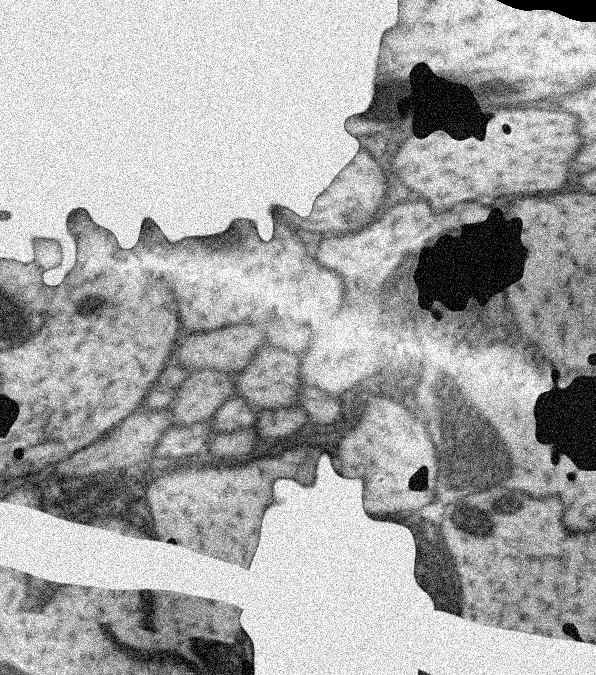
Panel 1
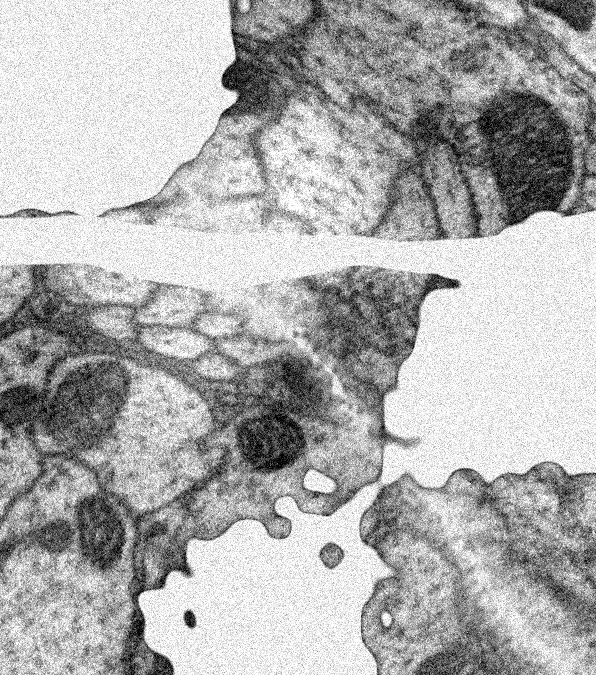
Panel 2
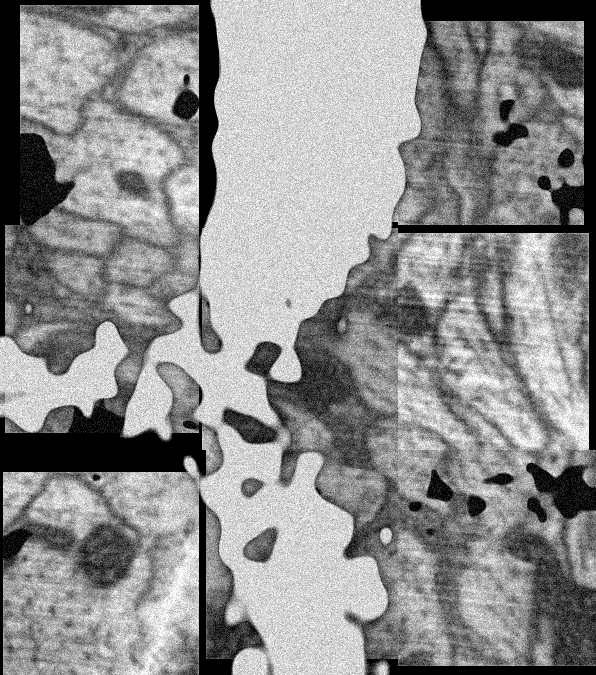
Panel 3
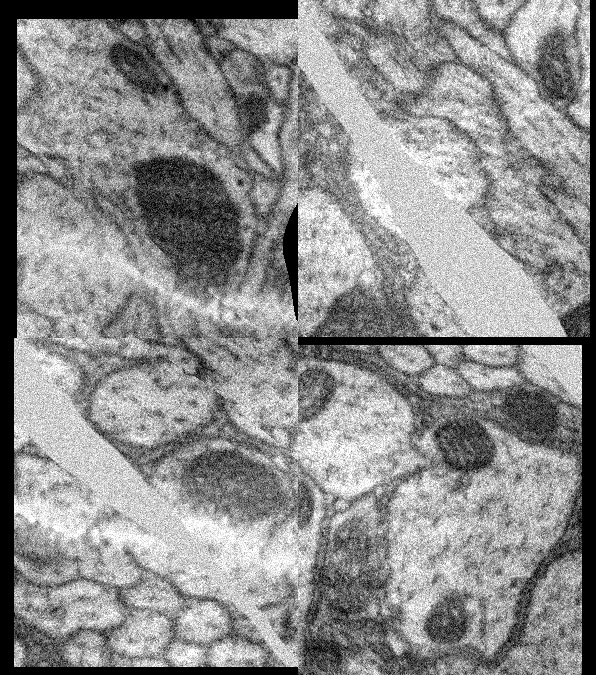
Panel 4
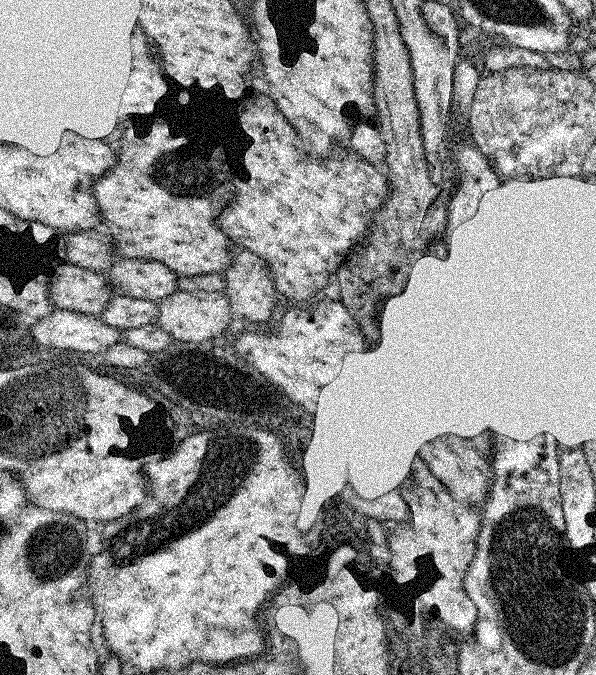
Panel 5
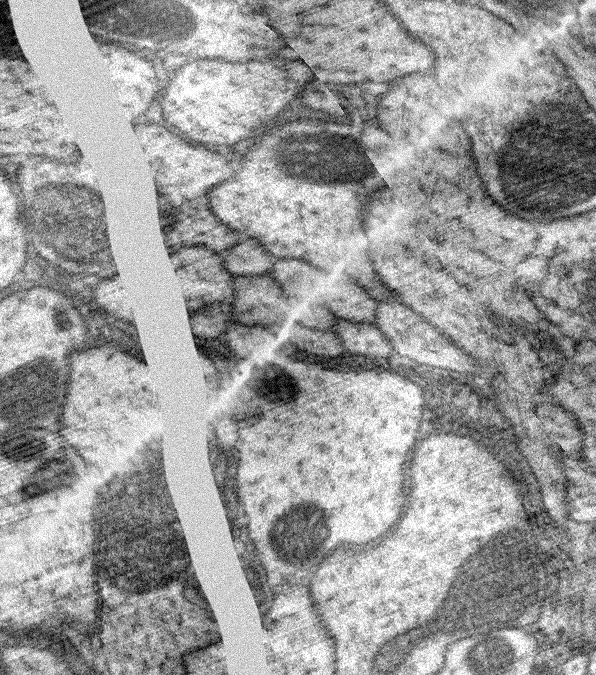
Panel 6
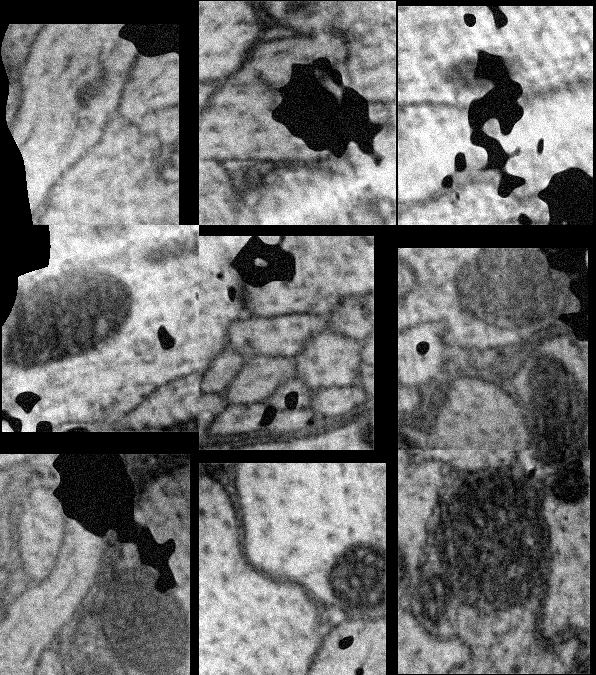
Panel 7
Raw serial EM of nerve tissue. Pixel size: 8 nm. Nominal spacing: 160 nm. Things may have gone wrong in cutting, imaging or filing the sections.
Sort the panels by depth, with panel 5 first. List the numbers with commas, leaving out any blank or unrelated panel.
5, 3, 2, 4, 6, 1, 7

